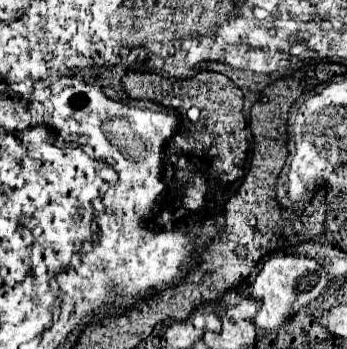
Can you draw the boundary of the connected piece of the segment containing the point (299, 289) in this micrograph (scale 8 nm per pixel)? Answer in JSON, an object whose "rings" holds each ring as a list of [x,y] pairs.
{"rings":[[[269,256],[251,286],[251,298],[259,298],[261,306],[255,316],[255,326],[265,330],[275,330],[283,326],[295,312],[295,304],[305,306],[313,302],[327,284],[327,272],[313,258],[303,256]]]}

